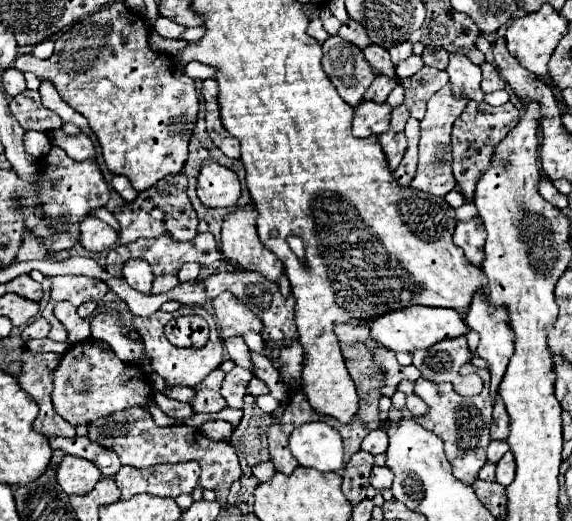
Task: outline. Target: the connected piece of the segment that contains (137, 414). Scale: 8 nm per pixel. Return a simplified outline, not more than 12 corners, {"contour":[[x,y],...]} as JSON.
{"contour":[[141,407],[91,421],[87,437],[123,465],[197,461],[227,503],[235,449],[195,427],[159,427]]}

